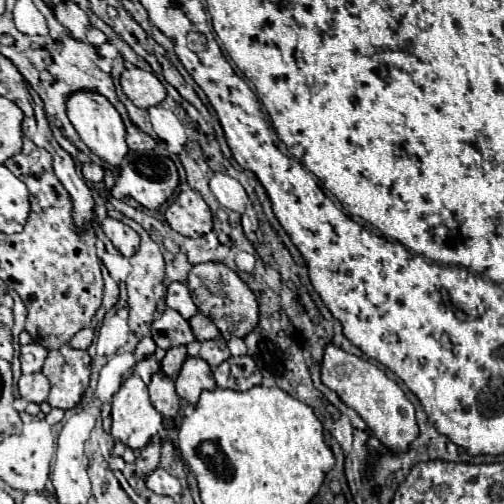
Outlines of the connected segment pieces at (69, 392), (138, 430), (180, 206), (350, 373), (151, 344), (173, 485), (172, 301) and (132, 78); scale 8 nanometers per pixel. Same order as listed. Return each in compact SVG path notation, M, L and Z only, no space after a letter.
M67 345L49 351L43 375L51 381L47 403L59 409L73 409L81 403L91 377L91 357L87 351L71 349Z
M131 375L121 389L115 393L113 403L111 403L111 435L115 439L119 439L121 443L125 443L131 449L141 449L145 447L163 427L163 417L155 411L155 407L151 405L149 393L147 393L147 385L141 381L139 375Z
M187 189L181 191L177 199L167 207L165 219L173 231L185 237L201 237L213 229L213 215L209 217L209 213L211 209L203 197L199 197L195 189Z
M329 343L325 347L325 355L321 361L321 381L331 391L337 393L337 397L351 407L371 429L371 433L383 443L383 447L391 453L405 453L419 435L419 427L415 421L415 407L403 393L403 389L385 375L377 365L349 355L343 349Z
M143 337L141 341L139 341L139 345L137 345L137 349L135 349L135 359L137 361L141 361L141 359L145 359L145 357L151 357L153 353L155 353L155 341L151 339L151 337Z
M157 467L147 479L145 479L145 485L147 489L151 489L153 493L157 495L169 495L169 497L175 497L181 493L181 483L177 477L169 475L165 469Z
M171 283L167 289L165 301L167 301L167 307L175 309L183 319L191 319L197 313L191 293L189 293L187 285L183 285L183 283Z
M139 67L125 69L121 75L121 87L123 93L139 107L139 109L149 109L151 105L159 105L165 99L165 87L161 81Z

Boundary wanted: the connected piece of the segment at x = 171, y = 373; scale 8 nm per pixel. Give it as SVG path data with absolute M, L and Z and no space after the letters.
M183 345L181 347L171 347L167 351L167 355L163 357L163 361L161 361L161 371L169 379L175 379L181 371L181 365L183 365L185 359L187 359L187 347L183 347Z

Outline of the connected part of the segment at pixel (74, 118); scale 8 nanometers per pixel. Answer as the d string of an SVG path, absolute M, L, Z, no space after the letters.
M87 89L71 93L71 97L67 97L67 117L81 135L83 143L111 167L117 167L121 159L127 155L123 119L117 113L117 109L107 101L107 97L103 97L101 93L87 93Z

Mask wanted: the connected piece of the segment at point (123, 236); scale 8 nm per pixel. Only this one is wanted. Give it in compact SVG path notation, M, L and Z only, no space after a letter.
M105 217L105 219L101 221L101 229L105 231L105 235L111 239L111 243L113 243L125 257L131 257L131 255L137 251L137 247L139 247L139 235L137 235L129 225L125 225L123 221Z

